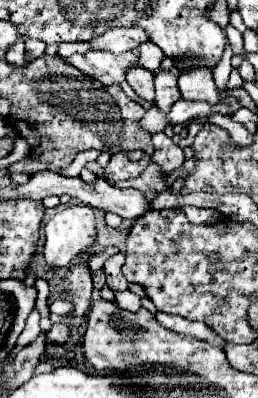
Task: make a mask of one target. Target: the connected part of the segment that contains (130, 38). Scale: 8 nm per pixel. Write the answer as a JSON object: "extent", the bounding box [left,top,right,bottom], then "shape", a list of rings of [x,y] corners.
{"extent":[91,27,149,53],"shape":[[[115,27],[111,31],[105,31],[101,37],[93,39],[91,43],[95,47],[111,51],[111,53],[123,53],[123,51],[131,51],[131,49],[139,47],[145,41],[149,41],[149,35],[141,27],[131,27],[131,29]]]}

